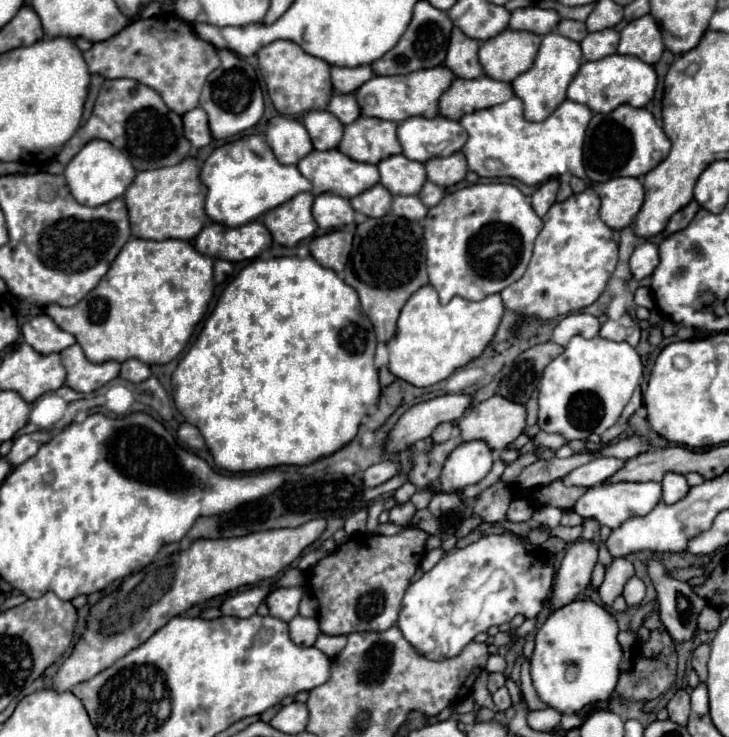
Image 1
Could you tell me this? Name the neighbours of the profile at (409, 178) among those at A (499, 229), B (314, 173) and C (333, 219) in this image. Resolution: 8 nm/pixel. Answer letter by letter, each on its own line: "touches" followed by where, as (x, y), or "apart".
A: apart
B: touches (378, 172)
C: apart

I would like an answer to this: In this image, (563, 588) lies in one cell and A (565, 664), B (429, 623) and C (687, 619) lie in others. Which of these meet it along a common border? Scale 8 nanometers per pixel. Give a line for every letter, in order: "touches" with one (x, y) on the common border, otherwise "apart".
A: touches (564, 605)
B: touches (552, 586)
C: apart

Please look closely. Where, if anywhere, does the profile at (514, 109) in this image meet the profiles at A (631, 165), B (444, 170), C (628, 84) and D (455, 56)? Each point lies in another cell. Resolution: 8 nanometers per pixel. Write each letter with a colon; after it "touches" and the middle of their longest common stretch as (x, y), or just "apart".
A: touches (583, 147)
B: touches (465, 159)
C: touches (580, 104)
D: apart

